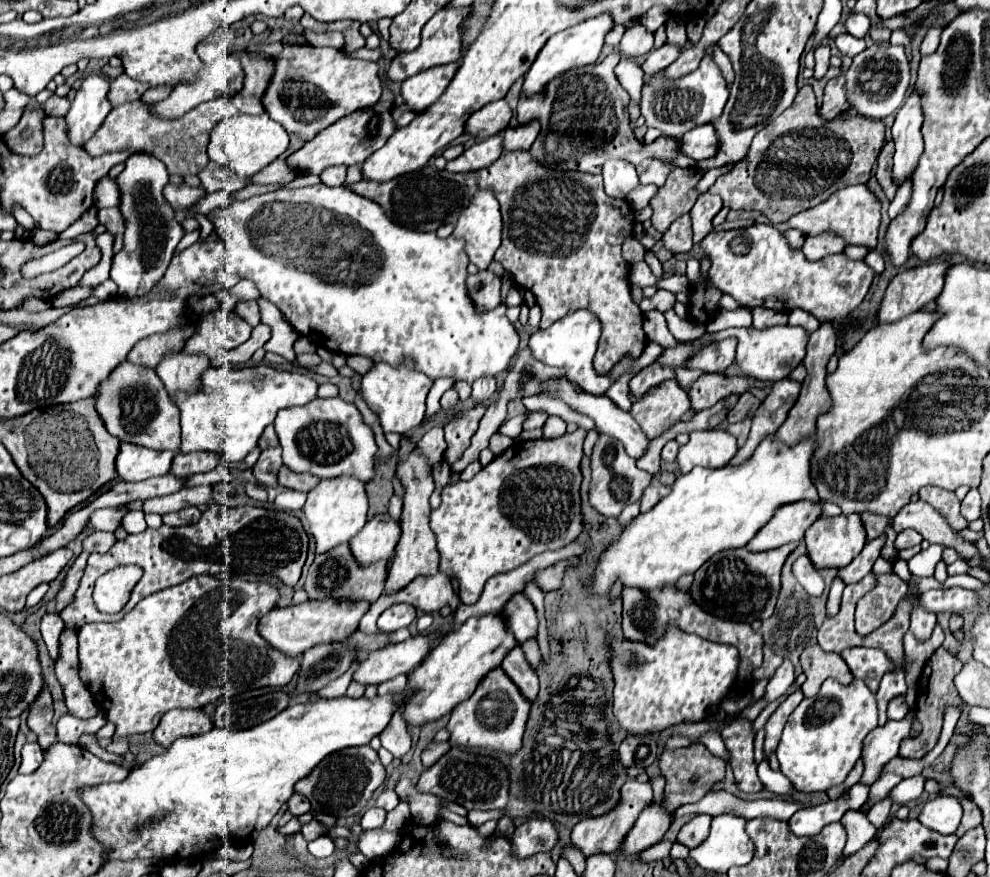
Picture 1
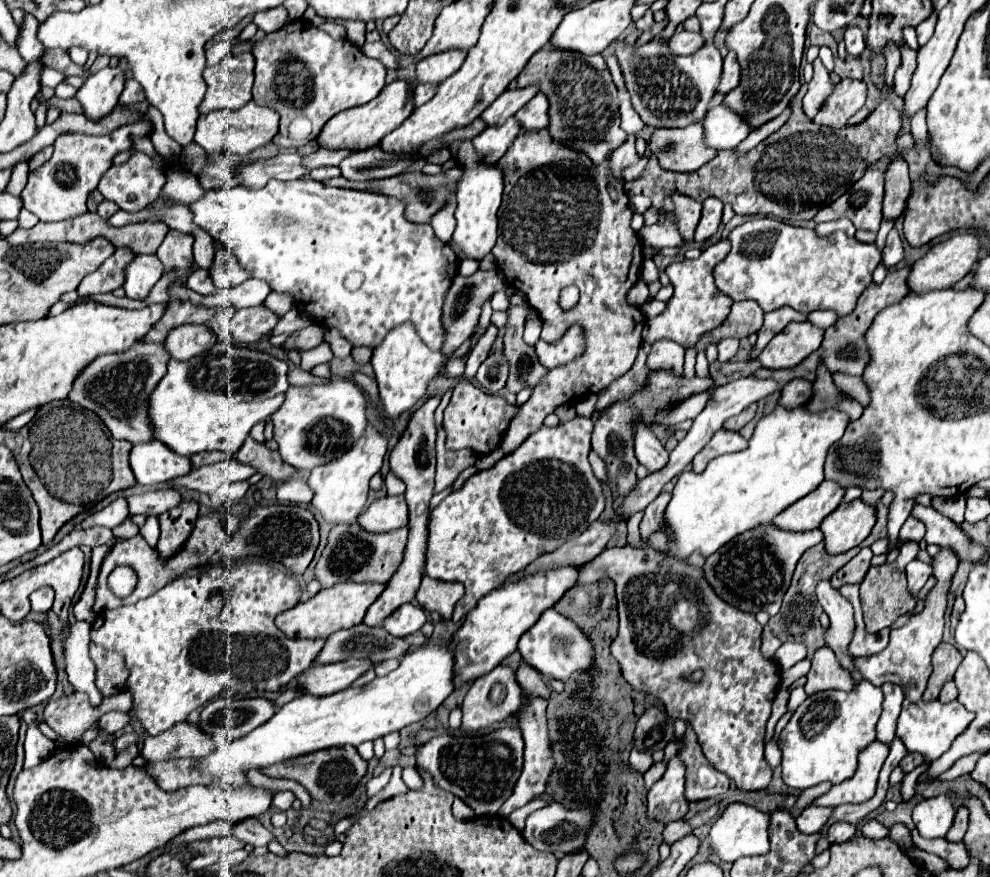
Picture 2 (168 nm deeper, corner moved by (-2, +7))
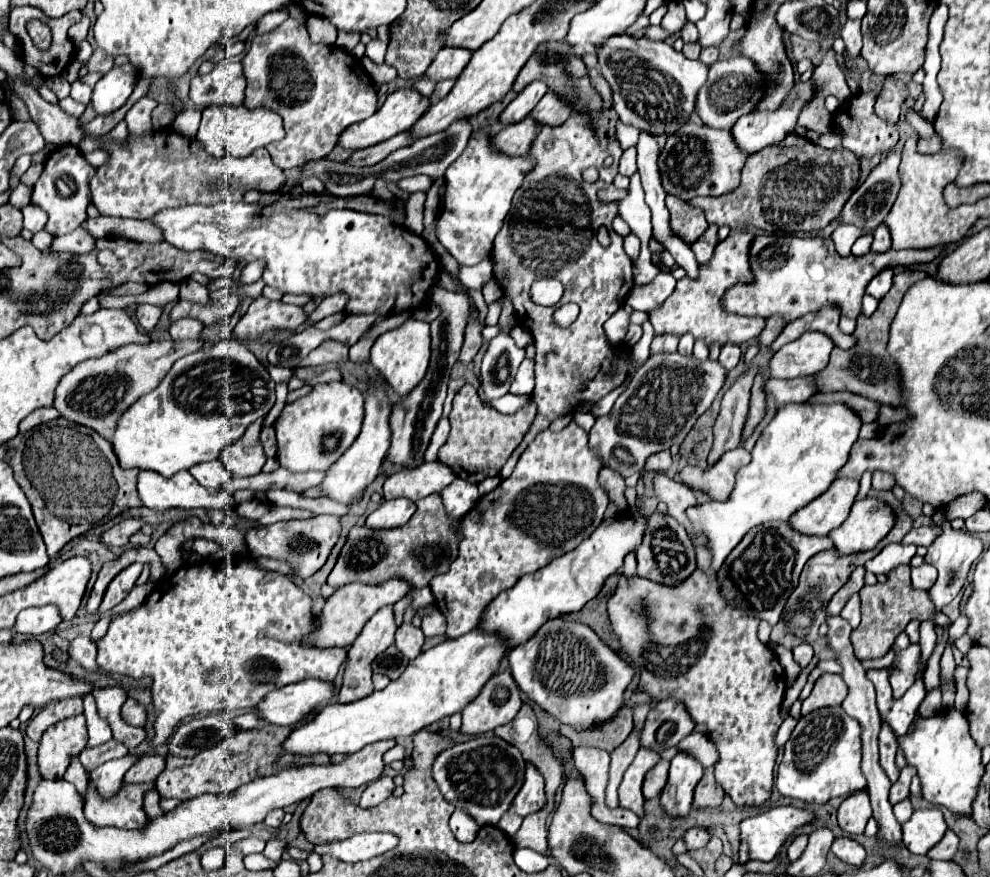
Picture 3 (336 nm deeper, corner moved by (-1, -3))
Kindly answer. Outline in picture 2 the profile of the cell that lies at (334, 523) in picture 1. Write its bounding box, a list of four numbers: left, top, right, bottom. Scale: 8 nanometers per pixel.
[308,426,386,526]

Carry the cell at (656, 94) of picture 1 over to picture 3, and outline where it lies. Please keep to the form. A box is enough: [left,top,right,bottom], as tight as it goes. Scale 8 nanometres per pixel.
[597,34,709,136]

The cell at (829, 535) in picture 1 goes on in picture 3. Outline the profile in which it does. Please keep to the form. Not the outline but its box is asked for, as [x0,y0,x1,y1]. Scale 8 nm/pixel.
[829,496,895,554]

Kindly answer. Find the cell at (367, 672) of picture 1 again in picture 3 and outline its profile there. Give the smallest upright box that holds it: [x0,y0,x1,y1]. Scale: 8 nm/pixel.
[255,680,335,726]

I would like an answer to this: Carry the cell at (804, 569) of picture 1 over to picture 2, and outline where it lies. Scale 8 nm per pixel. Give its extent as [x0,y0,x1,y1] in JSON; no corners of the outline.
[816,580,862,684]

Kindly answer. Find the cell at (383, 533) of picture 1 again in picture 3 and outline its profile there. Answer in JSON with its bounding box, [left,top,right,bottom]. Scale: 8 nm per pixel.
[367,498,415,528]

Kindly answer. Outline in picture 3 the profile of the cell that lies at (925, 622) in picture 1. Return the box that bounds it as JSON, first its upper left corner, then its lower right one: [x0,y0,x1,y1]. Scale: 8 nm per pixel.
[911,564,937,590]

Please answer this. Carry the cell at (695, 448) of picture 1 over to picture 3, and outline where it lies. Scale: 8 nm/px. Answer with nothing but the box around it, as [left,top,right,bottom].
[681,448,751,502]

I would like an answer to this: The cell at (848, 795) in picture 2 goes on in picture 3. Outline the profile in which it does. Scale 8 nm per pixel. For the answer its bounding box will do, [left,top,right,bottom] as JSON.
[839,790,871,834]

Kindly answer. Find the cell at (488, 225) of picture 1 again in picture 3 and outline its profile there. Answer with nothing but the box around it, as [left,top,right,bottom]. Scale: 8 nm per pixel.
[435,128,533,266]

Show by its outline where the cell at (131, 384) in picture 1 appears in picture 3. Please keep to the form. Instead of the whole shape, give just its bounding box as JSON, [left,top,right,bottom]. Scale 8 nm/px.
[55,340,209,438]

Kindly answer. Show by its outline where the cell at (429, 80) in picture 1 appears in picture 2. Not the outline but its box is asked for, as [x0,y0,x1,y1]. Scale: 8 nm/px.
[416,50,466,84]

